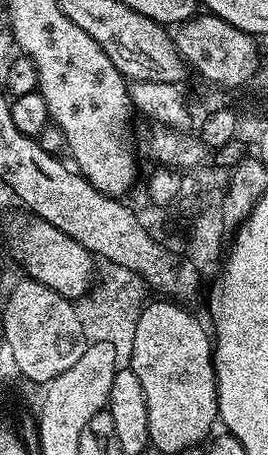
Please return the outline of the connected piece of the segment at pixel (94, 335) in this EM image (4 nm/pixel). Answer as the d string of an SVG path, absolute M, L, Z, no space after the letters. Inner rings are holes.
M112 260L104 261L99 268L100 280L95 289L74 301L77 318L80 319L82 333L88 343L111 342L118 346L122 359L130 359L133 350L133 337L137 321L147 304L147 287L141 276L129 266L122 266Z

